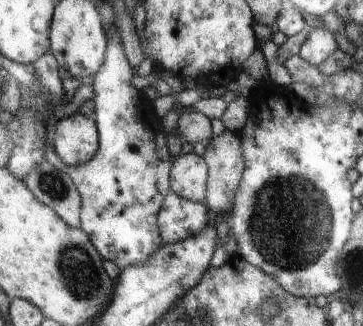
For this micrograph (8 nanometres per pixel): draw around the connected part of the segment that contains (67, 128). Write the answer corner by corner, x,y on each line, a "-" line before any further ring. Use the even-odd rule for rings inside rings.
79,112
59,119
54,126
52,143
65,166
83,165
101,147
97,123

